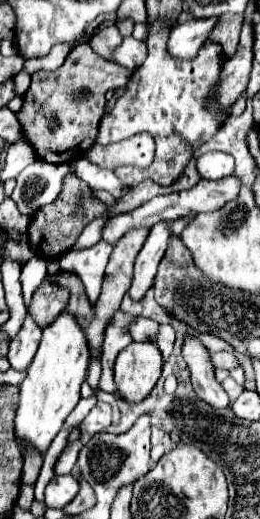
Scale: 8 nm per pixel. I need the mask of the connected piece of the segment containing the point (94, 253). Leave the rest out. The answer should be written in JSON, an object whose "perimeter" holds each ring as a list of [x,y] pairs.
{"perimeter":[[[100,240],[88,250],[66,252],[60,258],[60,268],[62,270],[70,270],[70,272],[80,276],[80,280],[86,286],[90,302],[96,302],[96,298],[100,294],[104,268],[106,268],[106,262],[108,262],[108,258],[112,254],[112,248],[114,246],[106,243],[104,240]]]}

